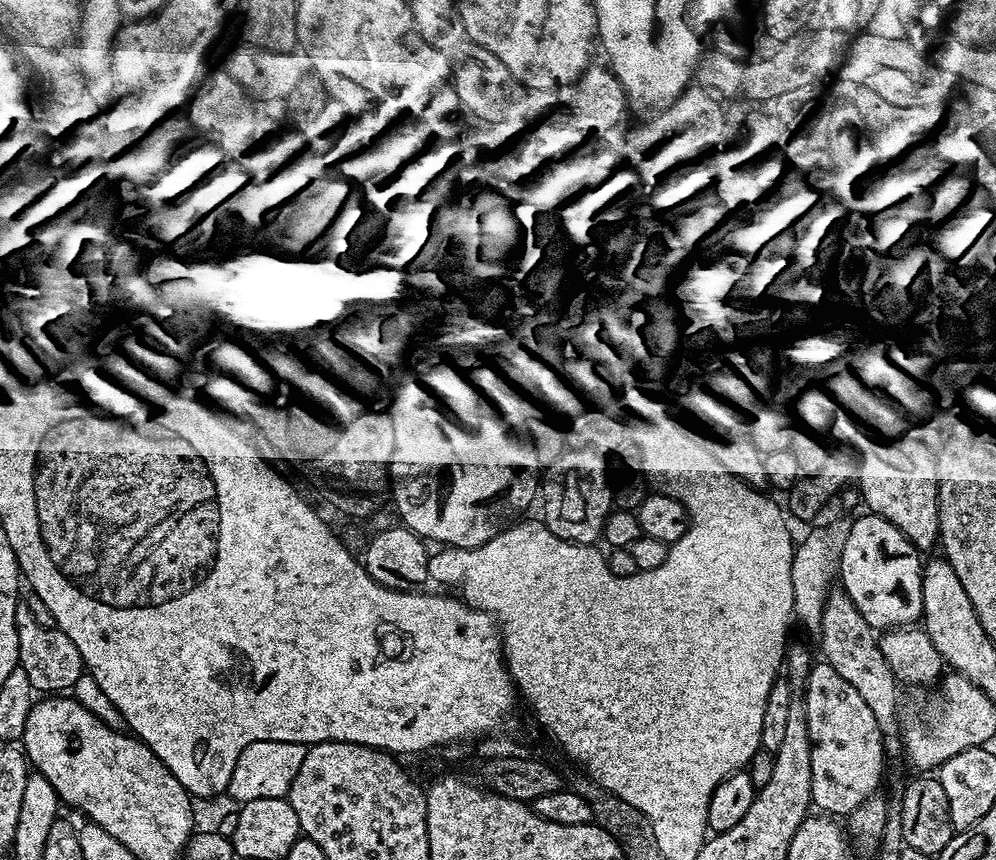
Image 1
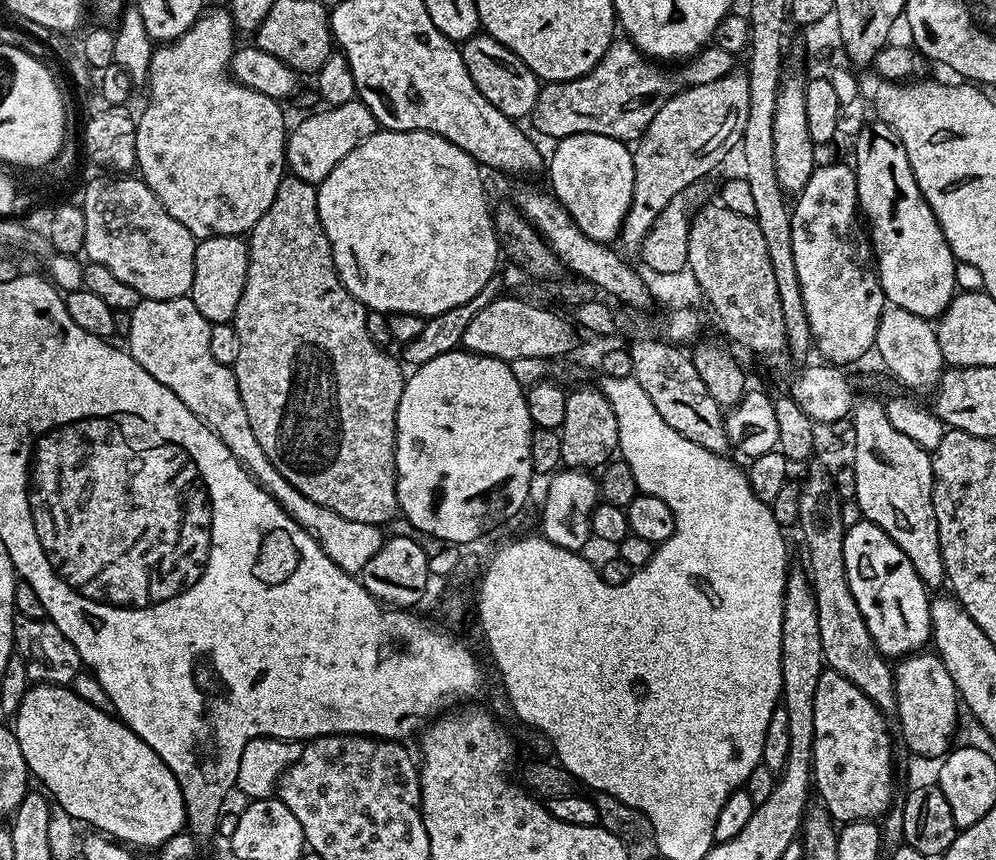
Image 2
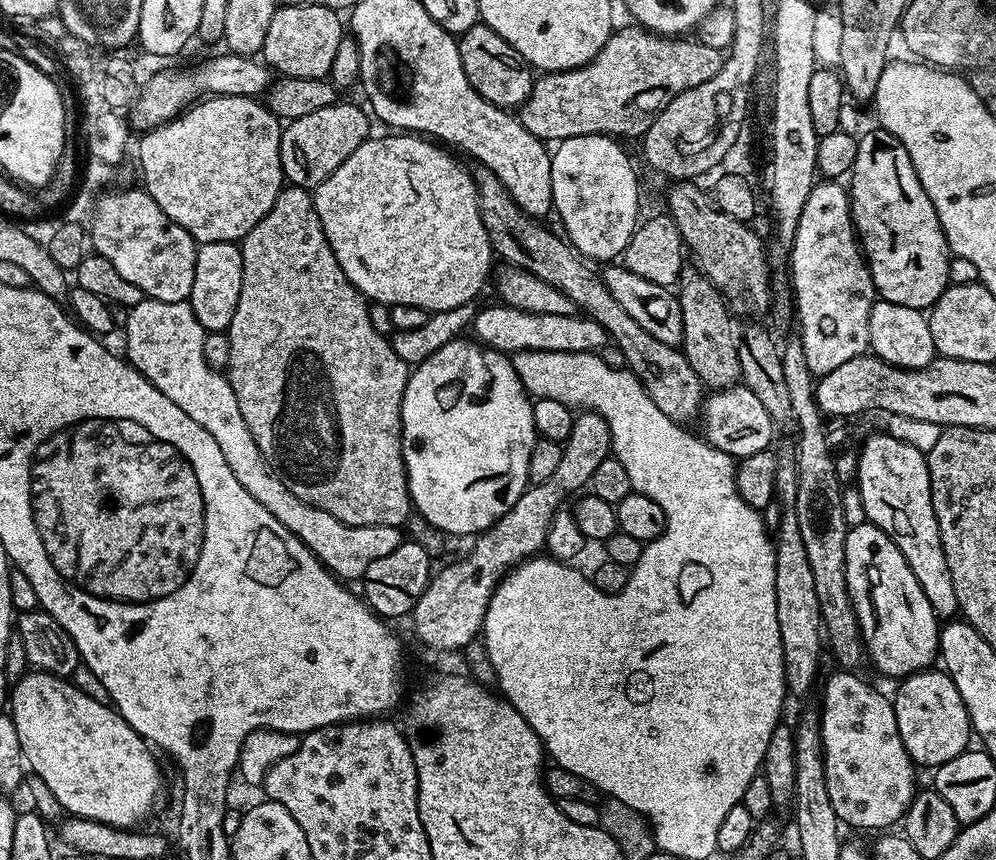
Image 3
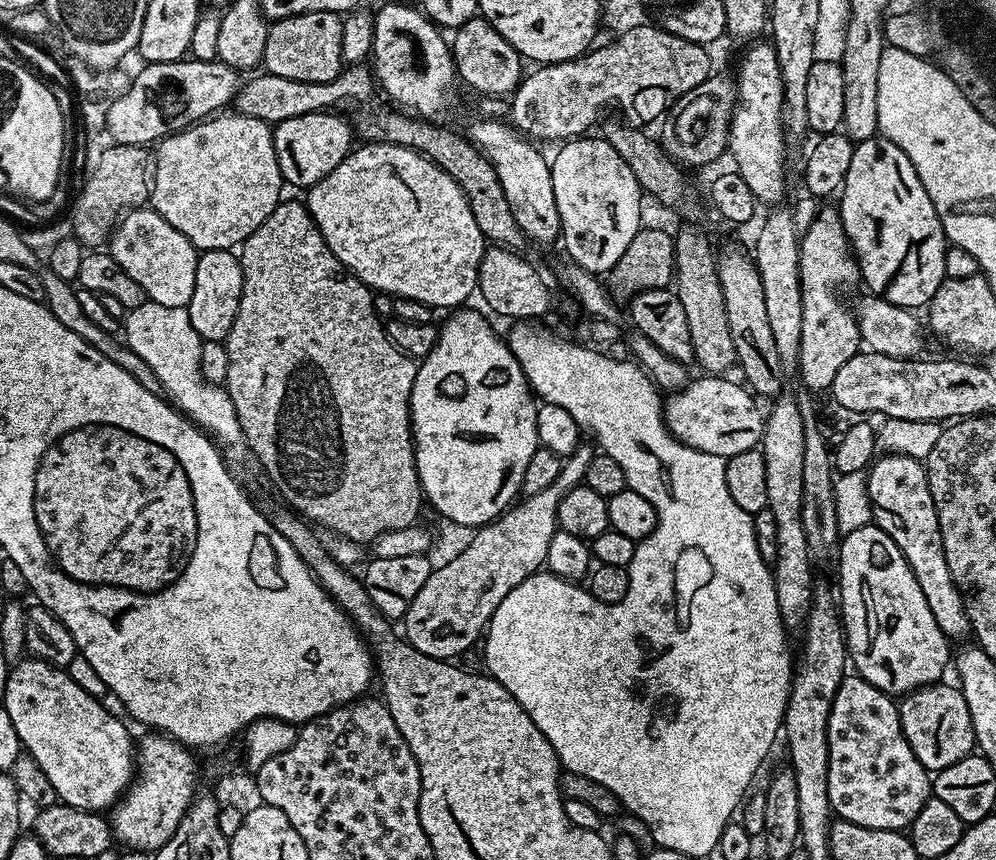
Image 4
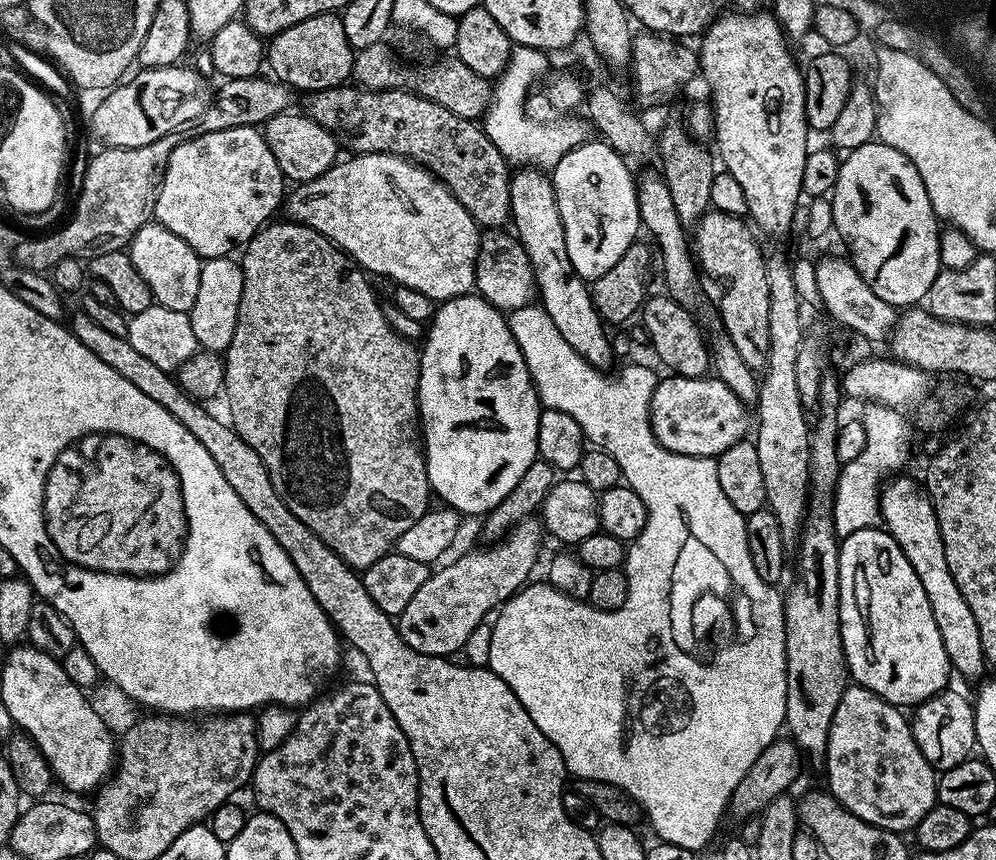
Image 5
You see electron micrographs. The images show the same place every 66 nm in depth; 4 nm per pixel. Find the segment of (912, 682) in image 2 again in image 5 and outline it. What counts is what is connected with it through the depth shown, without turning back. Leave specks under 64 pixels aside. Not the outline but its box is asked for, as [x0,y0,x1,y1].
[910,690,976,773]

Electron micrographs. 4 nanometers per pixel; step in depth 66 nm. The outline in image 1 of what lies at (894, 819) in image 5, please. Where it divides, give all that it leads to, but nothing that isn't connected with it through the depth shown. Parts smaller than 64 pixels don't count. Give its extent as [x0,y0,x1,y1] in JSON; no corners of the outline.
[804,661,886,818]

